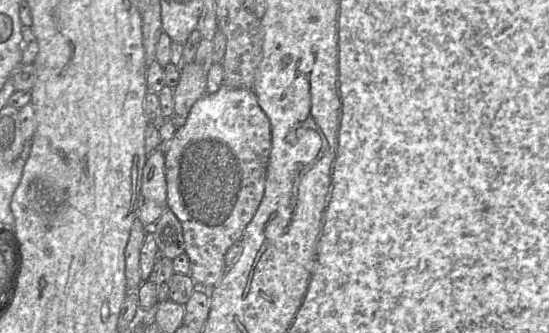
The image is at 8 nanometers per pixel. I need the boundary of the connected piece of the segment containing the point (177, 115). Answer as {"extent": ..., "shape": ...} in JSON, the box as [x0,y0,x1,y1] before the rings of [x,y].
{"extent":[171,63,207,129],"shape":[[[196,63],[180,66],[180,80],[174,89],[174,114],[171,118],[177,129],[186,123],[192,106],[207,94],[206,86],[207,73]]]}

